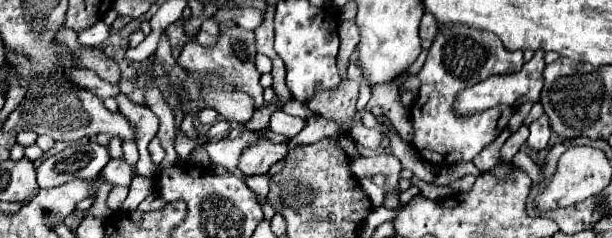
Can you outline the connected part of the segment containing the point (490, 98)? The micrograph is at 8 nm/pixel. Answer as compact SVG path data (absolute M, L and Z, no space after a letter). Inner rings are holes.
M537 50L535 56L523 64L523 68L515 74L497 74L491 76L471 88L465 88L461 92L461 96L457 96L457 112L459 114L475 114L481 112L485 108L493 108L499 104L507 104L507 106L521 106L525 102L539 102L539 94L543 88L543 70L545 70L545 60L543 60L545 52Z

